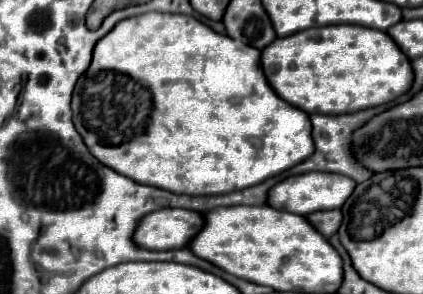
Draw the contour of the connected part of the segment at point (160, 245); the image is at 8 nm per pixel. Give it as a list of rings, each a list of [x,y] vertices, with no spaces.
[[[163,208],[139,220],[133,242],[145,250],[185,248],[203,228],[203,216],[183,208]]]

